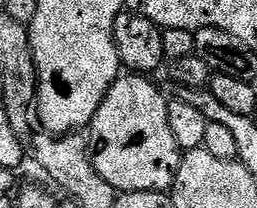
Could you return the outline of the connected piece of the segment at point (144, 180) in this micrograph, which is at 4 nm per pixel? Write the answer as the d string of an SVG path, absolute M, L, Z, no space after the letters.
M123 74L105 94L89 125L91 161L116 192L157 190L166 192L175 182L181 149L169 130L168 97L159 93L154 79L143 74Z

